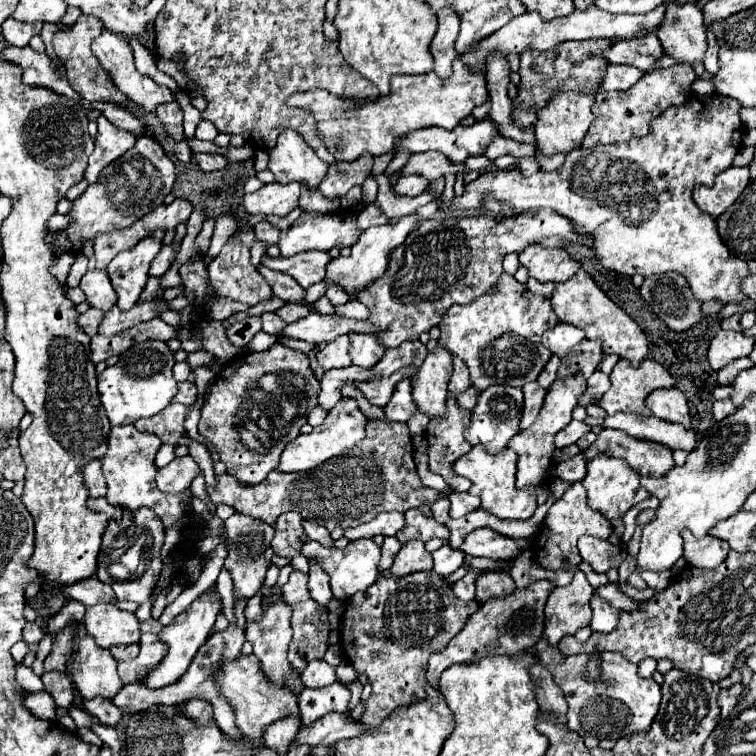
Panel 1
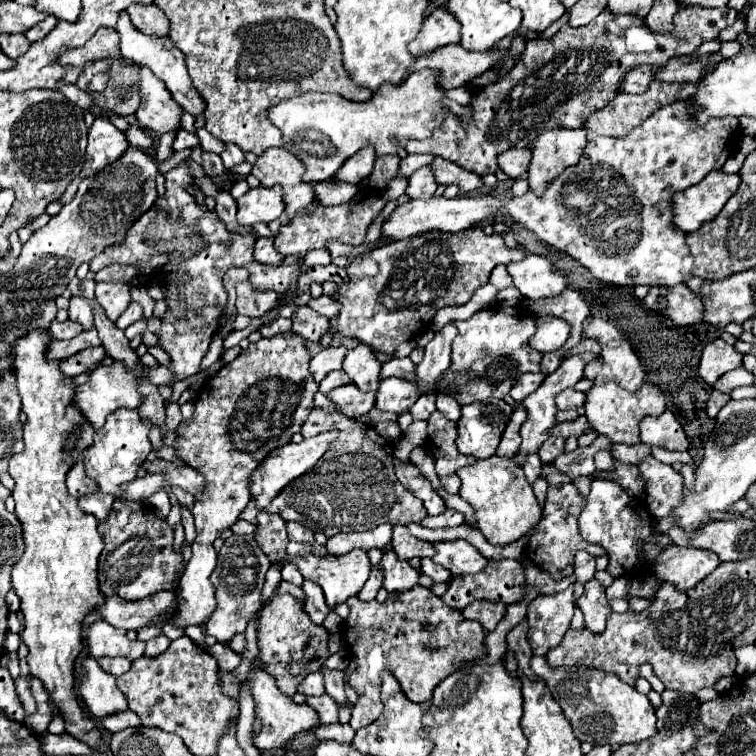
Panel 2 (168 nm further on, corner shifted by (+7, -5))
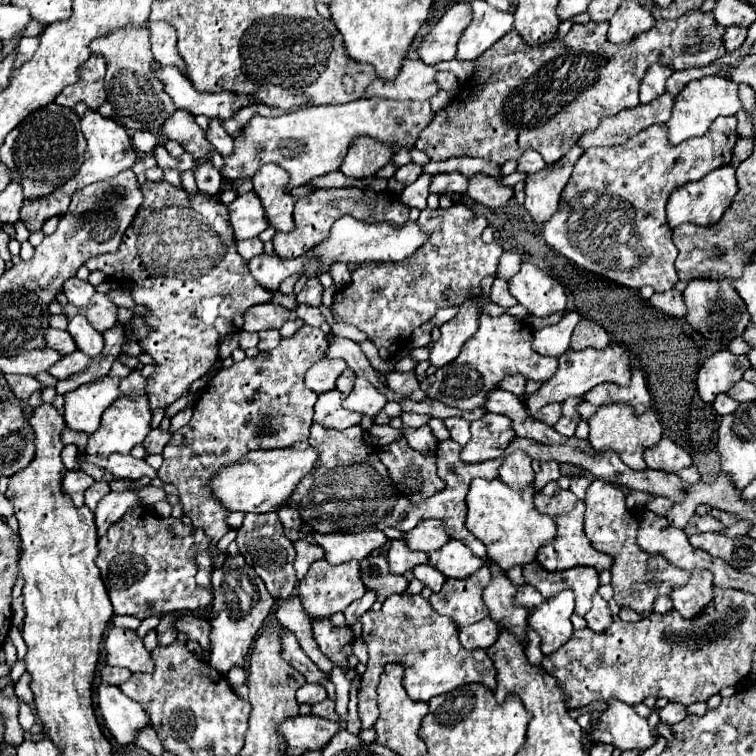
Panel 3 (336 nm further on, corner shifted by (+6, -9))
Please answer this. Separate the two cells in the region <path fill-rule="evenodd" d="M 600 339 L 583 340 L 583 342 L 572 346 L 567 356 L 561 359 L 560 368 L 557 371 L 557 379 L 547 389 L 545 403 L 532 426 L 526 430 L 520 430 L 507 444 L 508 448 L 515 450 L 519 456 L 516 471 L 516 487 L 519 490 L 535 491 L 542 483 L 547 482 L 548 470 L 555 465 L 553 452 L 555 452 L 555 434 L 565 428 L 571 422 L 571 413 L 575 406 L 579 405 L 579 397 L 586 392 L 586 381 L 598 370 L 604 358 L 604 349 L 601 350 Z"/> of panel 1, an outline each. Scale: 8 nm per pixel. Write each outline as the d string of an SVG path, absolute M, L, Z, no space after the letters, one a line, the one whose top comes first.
M600 339L583 340L577 346L572 346L567 356L561 359L557 379L565 380L581 375L584 380L589 381L604 358L604 349L601 350L599 341Z
M581 375L570 377L565 380L556 379L554 384L547 389L545 403L532 426L526 430L520 430L507 444L508 448L515 450L519 456L516 471L516 487L519 490L535 491L542 483L547 482L548 470L555 465L553 452L555 452L555 434L565 428L571 422L571 413L575 406L579 405L579 397L586 392L586 380Z

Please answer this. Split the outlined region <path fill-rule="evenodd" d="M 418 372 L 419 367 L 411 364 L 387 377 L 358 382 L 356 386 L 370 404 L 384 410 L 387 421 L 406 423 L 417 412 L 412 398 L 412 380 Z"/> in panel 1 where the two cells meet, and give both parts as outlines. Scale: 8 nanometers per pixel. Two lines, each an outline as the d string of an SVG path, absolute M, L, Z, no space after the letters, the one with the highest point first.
M411 364L406 366L406 368L393 371L393 373L387 375L387 377L358 382L356 386L370 404L373 404L375 407L383 408L387 406L387 403L391 401L391 397L394 396L395 385L404 378L415 380L418 372L419 367Z
M401 379L395 385L394 396L391 397L391 401L382 410L384 410L385 419L391 422L406 423L413 414L416 414L417 408L412 398L411 379Z

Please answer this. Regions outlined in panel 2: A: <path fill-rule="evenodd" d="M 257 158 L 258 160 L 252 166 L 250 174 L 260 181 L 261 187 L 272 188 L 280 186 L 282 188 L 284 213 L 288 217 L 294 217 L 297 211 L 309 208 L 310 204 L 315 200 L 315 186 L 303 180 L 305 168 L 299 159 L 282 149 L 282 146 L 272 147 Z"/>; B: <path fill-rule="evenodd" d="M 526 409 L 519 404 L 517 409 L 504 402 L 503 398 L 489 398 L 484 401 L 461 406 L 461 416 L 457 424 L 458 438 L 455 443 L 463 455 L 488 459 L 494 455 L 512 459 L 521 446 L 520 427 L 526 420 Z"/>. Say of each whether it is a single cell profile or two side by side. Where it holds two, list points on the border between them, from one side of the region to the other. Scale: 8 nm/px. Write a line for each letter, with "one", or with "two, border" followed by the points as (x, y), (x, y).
A: one
B: two, border (515, 410), (510, 415), (503, 429), (499, 443), (495, 448), (495, 454)

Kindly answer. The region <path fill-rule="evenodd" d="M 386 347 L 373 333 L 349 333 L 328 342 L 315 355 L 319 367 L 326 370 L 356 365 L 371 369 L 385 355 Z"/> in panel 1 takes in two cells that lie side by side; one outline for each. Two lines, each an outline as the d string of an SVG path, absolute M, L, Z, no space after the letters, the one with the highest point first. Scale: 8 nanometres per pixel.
M349 333L351 347L349 357L352 365L371 369L385 355L386 347L373 333Z
M348 334L339 336L332 342L328 342L325 348L321 348L315 355L319 367L326 370L348 368L352 365L349 357L351 340Z

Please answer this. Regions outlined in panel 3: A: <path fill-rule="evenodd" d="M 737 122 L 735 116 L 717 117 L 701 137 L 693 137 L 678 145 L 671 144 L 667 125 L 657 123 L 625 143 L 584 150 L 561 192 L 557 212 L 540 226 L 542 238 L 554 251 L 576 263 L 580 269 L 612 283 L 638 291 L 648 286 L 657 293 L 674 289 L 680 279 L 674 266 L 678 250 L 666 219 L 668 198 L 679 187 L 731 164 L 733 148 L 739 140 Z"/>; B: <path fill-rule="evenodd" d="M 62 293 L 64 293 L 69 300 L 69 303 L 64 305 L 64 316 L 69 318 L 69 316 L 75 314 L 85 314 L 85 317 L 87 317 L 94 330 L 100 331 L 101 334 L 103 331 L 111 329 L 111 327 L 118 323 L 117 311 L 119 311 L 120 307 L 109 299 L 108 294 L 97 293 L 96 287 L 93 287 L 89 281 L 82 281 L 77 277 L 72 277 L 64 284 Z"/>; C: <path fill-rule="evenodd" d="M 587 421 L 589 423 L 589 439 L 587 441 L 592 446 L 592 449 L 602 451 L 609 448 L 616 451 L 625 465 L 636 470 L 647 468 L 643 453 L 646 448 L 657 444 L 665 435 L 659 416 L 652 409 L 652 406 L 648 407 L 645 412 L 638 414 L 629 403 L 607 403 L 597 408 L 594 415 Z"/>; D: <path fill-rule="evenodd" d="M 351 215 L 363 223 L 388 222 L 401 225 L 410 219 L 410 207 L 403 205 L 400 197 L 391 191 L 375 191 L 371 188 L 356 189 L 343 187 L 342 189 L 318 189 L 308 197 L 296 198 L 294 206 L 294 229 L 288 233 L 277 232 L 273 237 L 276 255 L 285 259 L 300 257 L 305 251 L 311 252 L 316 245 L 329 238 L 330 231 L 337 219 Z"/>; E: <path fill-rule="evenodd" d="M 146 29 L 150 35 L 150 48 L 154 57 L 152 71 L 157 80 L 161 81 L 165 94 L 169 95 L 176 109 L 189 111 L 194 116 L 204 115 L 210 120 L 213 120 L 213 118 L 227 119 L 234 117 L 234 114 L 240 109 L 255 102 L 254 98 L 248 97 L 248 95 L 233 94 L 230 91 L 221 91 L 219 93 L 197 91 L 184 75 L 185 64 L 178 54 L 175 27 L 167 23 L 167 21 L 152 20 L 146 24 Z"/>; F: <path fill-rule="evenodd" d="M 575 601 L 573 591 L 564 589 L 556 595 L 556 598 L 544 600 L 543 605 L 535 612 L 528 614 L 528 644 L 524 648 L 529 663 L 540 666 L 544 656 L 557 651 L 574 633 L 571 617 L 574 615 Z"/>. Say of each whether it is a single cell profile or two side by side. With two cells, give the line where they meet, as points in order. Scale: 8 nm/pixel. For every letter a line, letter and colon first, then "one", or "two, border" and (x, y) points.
A: one
B: two, border (97, 293), (89, 300), (88, 305), (82, 308), (68, 304)
C: one
D: one
E: two, border (154, 60), (164, 64), (174, 64), (183, 72)
F: two, border (528, 628), (531, 628), (537, 634), (539, 648), (544, 655)

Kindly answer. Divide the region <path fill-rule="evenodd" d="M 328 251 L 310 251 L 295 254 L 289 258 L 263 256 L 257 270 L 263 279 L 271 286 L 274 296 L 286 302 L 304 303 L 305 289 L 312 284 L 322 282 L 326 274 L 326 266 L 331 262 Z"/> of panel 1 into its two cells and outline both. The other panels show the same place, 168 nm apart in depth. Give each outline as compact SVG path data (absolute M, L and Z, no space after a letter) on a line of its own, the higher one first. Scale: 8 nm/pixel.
M310 251L295 254L289 258L263 256L262 263L271 268L290 274L295 278L302 289L307 289L312 284L322 282L326 274L326 266L331 262L328 251Z
M260 263L257 270L263 279L271 286L274 296L278 296L286 302L304 303L305 289L302 289L295 278L290 274L279 272L279 270L271 270L267 266Z

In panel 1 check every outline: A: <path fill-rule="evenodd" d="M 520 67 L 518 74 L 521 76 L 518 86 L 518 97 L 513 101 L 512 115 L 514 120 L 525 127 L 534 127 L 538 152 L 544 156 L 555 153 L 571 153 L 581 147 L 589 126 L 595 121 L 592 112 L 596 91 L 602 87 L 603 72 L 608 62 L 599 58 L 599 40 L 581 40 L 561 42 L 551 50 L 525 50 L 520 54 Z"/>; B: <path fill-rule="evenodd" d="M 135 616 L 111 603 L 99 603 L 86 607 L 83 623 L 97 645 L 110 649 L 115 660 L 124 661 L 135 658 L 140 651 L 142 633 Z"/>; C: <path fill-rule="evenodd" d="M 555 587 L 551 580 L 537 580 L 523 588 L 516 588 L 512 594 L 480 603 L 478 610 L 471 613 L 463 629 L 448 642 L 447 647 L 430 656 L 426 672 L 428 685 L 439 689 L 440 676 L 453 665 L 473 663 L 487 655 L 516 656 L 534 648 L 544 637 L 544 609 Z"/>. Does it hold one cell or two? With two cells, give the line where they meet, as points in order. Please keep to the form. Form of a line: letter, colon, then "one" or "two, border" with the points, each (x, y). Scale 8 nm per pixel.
A: two, border (594, 92), (573, 89), (556, 90), (537, 111), (534, 126)
B: two, border (138, 643), (129, 642), (112, 645), (109, 648)
C: one

